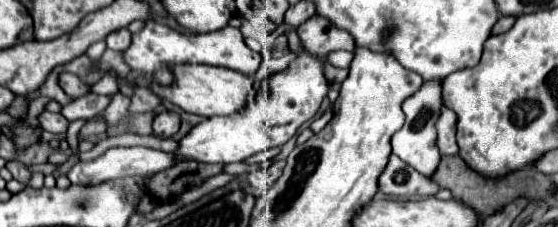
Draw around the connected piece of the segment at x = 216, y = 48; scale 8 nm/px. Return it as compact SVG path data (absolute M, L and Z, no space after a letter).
M148 20L144 30L140 30L138 34L132 36L132 44L126 50L126 62L130 64L130 68L140 70L144 74L142 82L154 80L162 86L170 86L172 78L162 68L164 64L210 64L210 66L222 66L222 68L230 68L230 70L250 76L260 68L262 54L250 50L244 44L240 30L232 28L232 26L226 26L218 32L190 34L190 38L188 38L188 36L174 32L172 28L168 28L164 24L156 24L154 20Z

